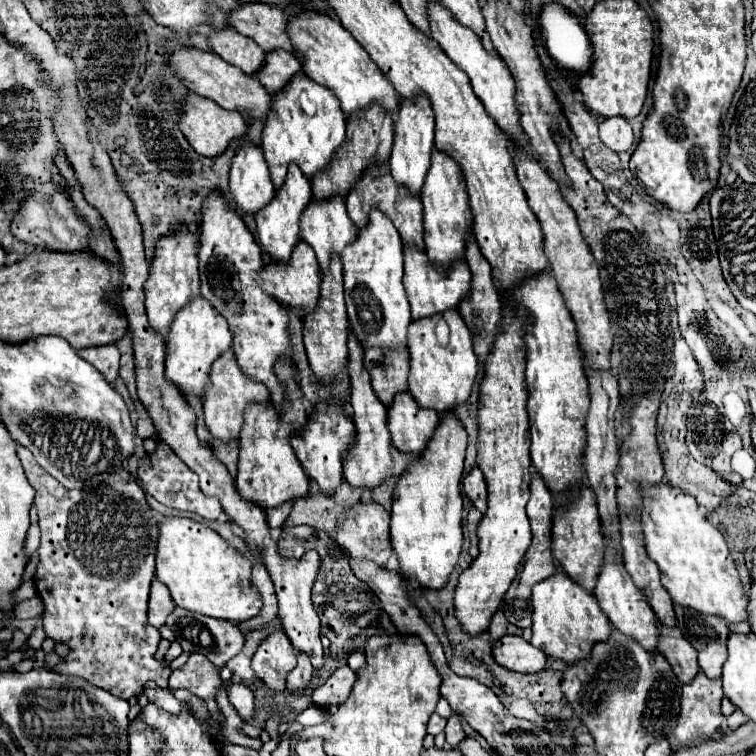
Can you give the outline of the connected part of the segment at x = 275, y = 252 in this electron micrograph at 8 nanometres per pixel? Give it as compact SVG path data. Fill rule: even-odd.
M289 165L289 173L287 173L287 179L285 179L283 187L275 193L273 201L265 209L261 209L255 217L259 243L271 255L273 261L287 263L291 259L293 247L299 243L301 215L303 215L305 207L311 203L311 199L313 199L311 197L311 181L307 177L303 177L303 173L297 169L297 165Z

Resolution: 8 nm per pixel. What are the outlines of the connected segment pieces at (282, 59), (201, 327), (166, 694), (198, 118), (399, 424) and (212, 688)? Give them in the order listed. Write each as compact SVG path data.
M275 49L267 53L265 63L259 69L257 77L271 93L279 93L299 73L303 73L301 61L293 53Z
M197 297L189 301L187 309L183 307L177 313L171 325L171 333L167 335L165 377L171 383L175 383L175 387L179 387L183 395L195 395L203 399L207 385L211 383L209 381L211 365L215 363L215 359L219 359L223 353L231 349L231 343L233 343L233 335L227 327L227 321L215 309L211 309L211 305L207 305L207 299Z
M147 683L143 693L149 697L149 701L157 703L161 709L165 709L169 713L179 713L179 701L175 699L175 695L169 689L159 689L159 685Z
M187 95L185 103L183 103L183 115L181 115L181 123L179 123L183 135L187 137L187 141L191 143L191 147L197 153L203 153L205 157L219 157L219 153L225 153L227 145L233 139L241 139L243 135L247 135L247 123L241 117L241 113L237 111L227 111L223 107L219 107L215 101L199 97L199 95Z
M399 393L387 411L391 439L401 453L421 455L439 421L439 413L433 409L419 409L409 393Z
M191 653L181 669L175 669L169 677L169 689L187 689L201 699L217 699L223 685L219 669L201 653Z

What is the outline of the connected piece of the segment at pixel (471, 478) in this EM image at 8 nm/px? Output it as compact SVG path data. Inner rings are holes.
M473 467L467 477L463 479L463 489L467 493L467 497L471 499L471 503L485 513L487 511L487 485L485 485L485 477L481 473L479 467Z

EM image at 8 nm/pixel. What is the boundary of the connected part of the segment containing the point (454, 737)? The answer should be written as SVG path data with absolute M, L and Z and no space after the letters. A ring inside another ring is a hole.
M455 713L447 719L445 735L447 735L447 743L449 743L451 747L457 747L457 745L467 737L465 731L463 731L463 727L461 727L461 721L459 721L459 717L457 717Z

